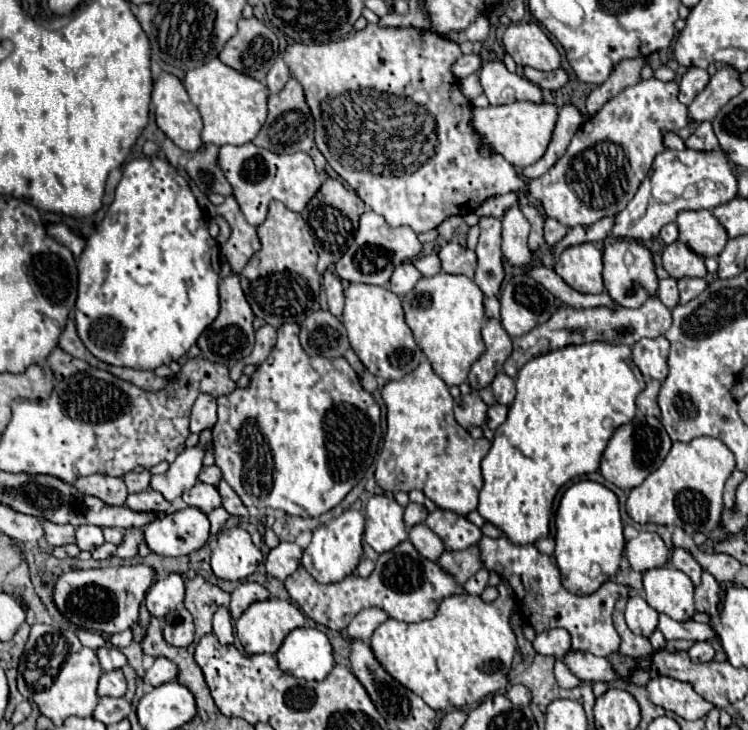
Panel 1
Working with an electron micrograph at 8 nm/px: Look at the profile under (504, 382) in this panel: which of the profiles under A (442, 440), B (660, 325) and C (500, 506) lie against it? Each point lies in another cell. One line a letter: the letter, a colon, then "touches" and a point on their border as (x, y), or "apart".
A: apart
B: touches (508, 375)
C: touches (515, 393)

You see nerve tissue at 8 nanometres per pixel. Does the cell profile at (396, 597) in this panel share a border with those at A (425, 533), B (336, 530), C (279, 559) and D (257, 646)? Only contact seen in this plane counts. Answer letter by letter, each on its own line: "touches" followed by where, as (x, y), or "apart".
A: touches (419, 552)
B: touches (323, 582)
C: touches (293, 572)
D: touches (302, 612)

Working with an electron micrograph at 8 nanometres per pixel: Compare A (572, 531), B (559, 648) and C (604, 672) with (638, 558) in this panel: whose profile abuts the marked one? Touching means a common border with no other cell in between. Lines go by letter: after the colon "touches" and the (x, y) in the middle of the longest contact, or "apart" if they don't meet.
A: touches (623, 550)
B: apart
C: apart

